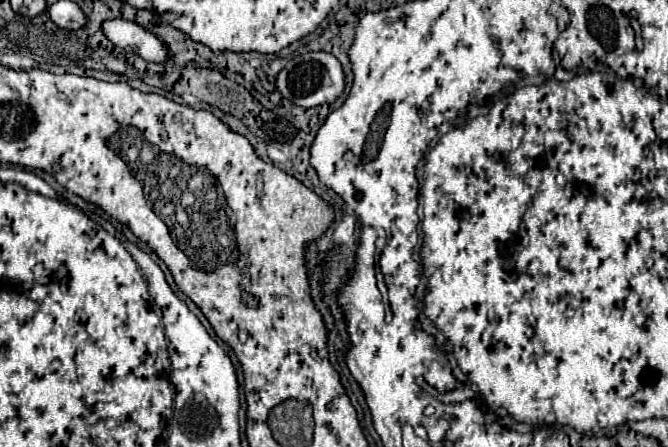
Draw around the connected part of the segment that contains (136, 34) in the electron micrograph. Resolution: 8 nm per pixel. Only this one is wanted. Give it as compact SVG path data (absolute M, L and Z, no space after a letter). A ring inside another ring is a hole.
M110 19L102 23L102 31L114 45L136 53L148 63L164 63L170 57L166 43L136 21Z

